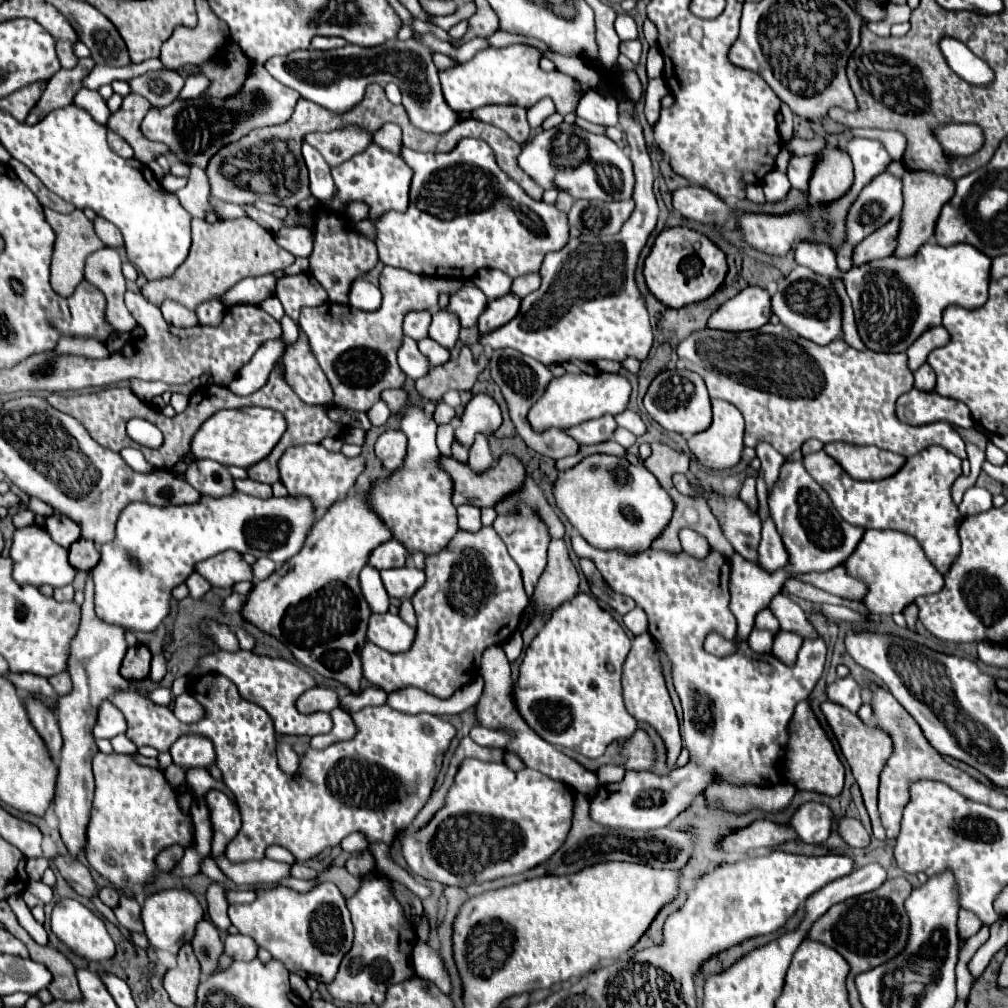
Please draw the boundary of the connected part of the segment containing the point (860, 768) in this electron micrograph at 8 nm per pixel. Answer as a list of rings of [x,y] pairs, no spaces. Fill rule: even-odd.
[[[822,702],[820,704],[820,710],[832,730],[832,734],[836,736],[838,744],[840,744],[840,750],[846,758],[846,762],[850,764],[850,770],[860,786],[860,792],[864,796],[864,804],[866,804],[866,810],[870,814],[870,820],[872,820],[872,830],[874,830],[874,836],[878,840],[884,840],[886,834],[884,834],[884,828],[882,828],[882,822],[880,822],[880,814],[878,814],[878,774],[884,766],[884,762],[888,760],[888,756],[892,754],[892,742],[890,738],[878,730],[878,728],[872,728],[872,726],[866,726],[860,722],[860,718],[852,712],[848,712],[846,708],[834,704],[834,702]]]

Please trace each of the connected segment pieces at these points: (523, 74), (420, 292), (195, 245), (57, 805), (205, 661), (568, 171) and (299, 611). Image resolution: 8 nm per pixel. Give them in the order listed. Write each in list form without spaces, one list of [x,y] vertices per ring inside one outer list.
[[[512,44],[506,48],[484,48],[474,56],[474,60],[454,66],[450,70],[440,70],[440,82],[446,102],[454,112],[472,112],[488,104],[520,104],[524,108],[534,106],[542,98],[552,98],[558,114],[566,116],[574,112],[580,96],[576,94],[574,78],[554,72],[542,72],[538,66],[540,52],[524,44]]]
[[[386,266],[380,276],[382,306],[376,312],[360,312],[349,305],[326,302],[318,308],[306,306],[300,314],[300,328],[308,334],[312,352],[316,354],[326,378],[334,388],[334,404],[346,410],[370,410],[380,392],[386,388],[402,388],[406,374],[396,362],[396,350],[402,346],[402,320],[412,310],[432,310],[440,294],[454,294],[462,286],[456,278],[430,278],[410,274],[402,268]]]
[[[250,218],[218,220],[216,224],[192,220],[192,248],[186,262],[172,276],[146,282],[142,286],[142,296],[156,306],[166,298],[172,298],[174,302],[194,310],[204,300],[220,301],[222,294],[247,277],[264,276],[282,270],[292,262],[294,256],[276,246],[272,234],[264,232],[264,228]]]
[[[88,578],[86,582],[86,600],[82,604],[82,620],[78,626],[78,634],[70,642],[70,658],[68,658],[68,672],[72,674],[74,690],[62,698],[58,706],[58,724],[64,738],[62,758],[58,762],[58,782],[56,782],[56,798],[54,798],[54,812],[60,820],[60,836],[70,852],[76,858],[84,844],[86,844],[86,824],[90,818],[92,796],[94,796],[94,778],[92,778],[92,758],[98,752],[92,728],[98,718],[98,706],[118,694],[118,686],[122,692],[126,690],[126,680],[120,676],[120,664],[128,650],[124,640],[124,628],[104,624],[94,614],[94,584]]]
[[[214,650],[210,654],[204,654],[198,658],[194,674],[222,674],[228,680],[232,680],[238,688],[238,692],[248,700],[264,708],[270,718],[274,720],[274,728],[278,736],[316,736],[326,734],[332,730],[332,718],[328,712],[312,712],[302,714],[296,708],[296,700],[306,692],[318,686],[314,676],[310,676],[302,666],[296,666],[292,662],[286,662],[282,658],[270,658],[270,656],[258,656],[254,652],[238,650],[238,652],[224,652]]]
[[[558,124],[556,128],[542,130],[530,142],[522,146],[522,154],[518,156],[518,166],[544,190],[556,188],[558,192],[568,192],[574,200],[630,200],[634,190],[634,172],[630,158],[622,152],[622,148],[612,142],[606,134],[592,134],[576,124]]]
[[[350,494],[320,516],[302,550],[280,570],[252,586],[242,606],[242,618],[290,648],[294,658],[318,674],[358,692],[362,664],[358,650],[366,642],[370,608],[360,594],[358,574],[370,552],[390,540],[388,528],[368,508],[362,494]]]

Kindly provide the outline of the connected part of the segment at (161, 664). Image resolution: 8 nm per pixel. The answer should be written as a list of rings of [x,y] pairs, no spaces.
[[[162,654],[152,658],[152,670],[150,670],[150,680],[152,682],[160,682],[166,676],[166,658]]]

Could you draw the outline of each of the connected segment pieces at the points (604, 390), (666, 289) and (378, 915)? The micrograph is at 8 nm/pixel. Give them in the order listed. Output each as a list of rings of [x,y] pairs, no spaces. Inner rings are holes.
[[[564,374],[560,378],[554,378],[542,398],[532,406],[530,410],[530,424],[534,432],[546,432],[548,428],[568,430],[570,426],[578,426],[590,418],[600,418],[604,414],[620,414],[626,410],[630,396],[630,382],[620,374]]]
[[[666,228],[654,240],[644,260],[644,280],[648,290],[666,306],[682,308],[712,296],[726,276],[724,254],[702,234],[688,228]]]
[[[378,874],[362,878],[360,890],[348,898],[348,910],[354,922],[354,946],[344,956],[336,978],[328,984],[328,992],[342,1002],[380,1006],[388,986],[414,976],[410,954],[400,948],[400,927],[409,928],[410,924],[390,892],[390,882]]]

